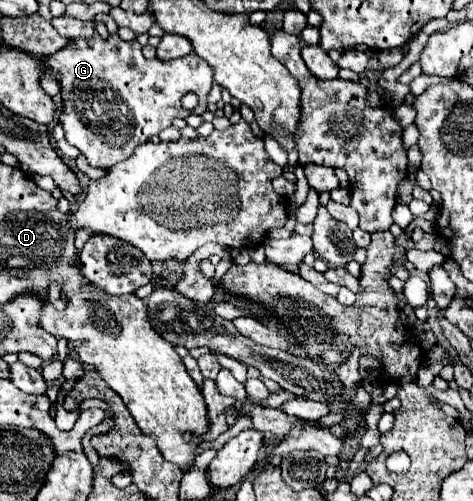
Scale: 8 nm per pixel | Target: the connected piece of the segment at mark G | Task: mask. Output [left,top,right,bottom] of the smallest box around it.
[42,33,214,169]

